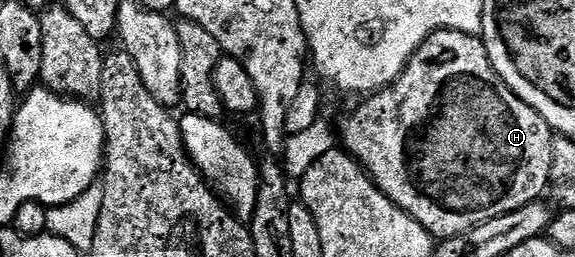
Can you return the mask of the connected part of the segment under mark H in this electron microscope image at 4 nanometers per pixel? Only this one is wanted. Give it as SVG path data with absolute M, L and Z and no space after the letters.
M440 30L434 32L421 46L414 52L413 58L406 64L406 69L398 75L389 88L382 89L365 97L366 100L340 128L340 144L345 151L349 152L363 168L366 169L367 176L374 181L377 186L394 205L400 210L404 210L420 226L424 226L430 231L430 235L435 238L449 238L459 236L492 218L500 218L500 214L508 214L512 210L520 210L520 206L528 206L534 200L543 195L542 191L546 187L549 189L552 184L552 146L556 139L556 133L551 128L549 122L542 117L532 106L524 103L498 77L492 62L488 58L486 45L482 43L478 36L469 36L456 30Z

